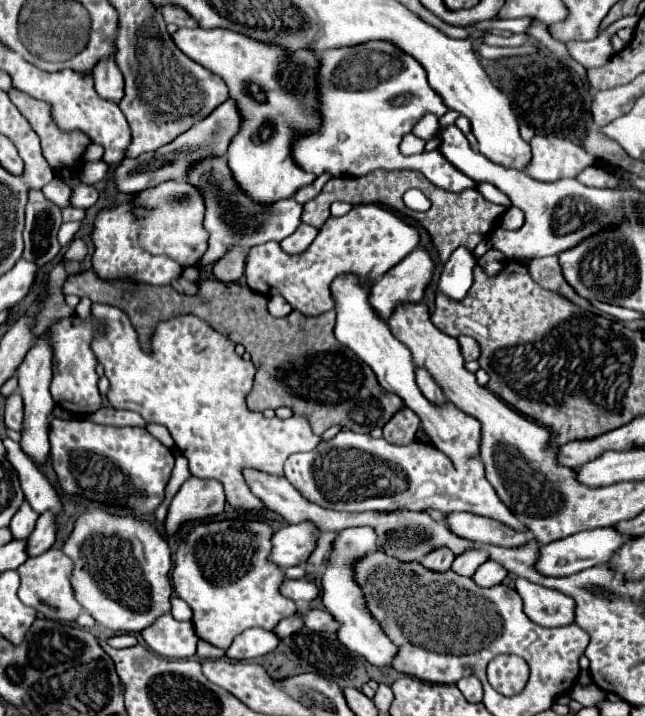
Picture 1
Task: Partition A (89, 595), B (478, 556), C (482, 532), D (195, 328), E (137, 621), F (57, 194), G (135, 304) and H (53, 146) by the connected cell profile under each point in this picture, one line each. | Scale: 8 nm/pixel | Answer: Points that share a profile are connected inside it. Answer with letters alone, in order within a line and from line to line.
A E
B
C
D
F
G
H

